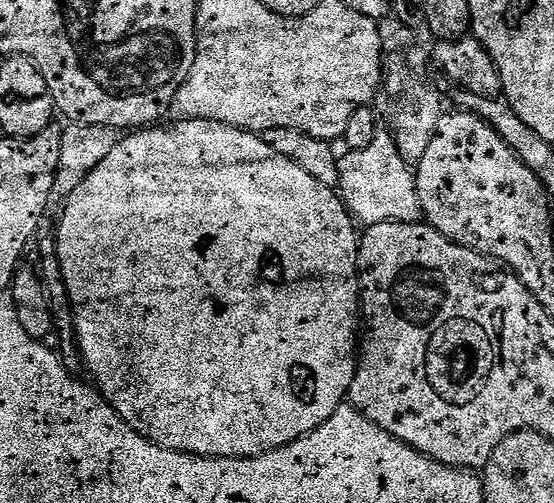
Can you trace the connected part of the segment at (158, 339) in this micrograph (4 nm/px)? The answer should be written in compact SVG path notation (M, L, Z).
M182 119L182 120L181 120L181 121L177 121L177 122L178 122L178 123L174 123L174 124L172 124L172 125L171 125L171 127L162 127L162 126L163 126L163 125L154 125L154 126L151 126L151 127L150 127L150 128L149 128L149 129L138 129L138 130L135 130L135 131L134 131L134 132L133 132L133 133L130 133L130 134L127 134L127 135L126 135L126 136L125 136L125 137L122 137L122 138L119 138L119 140L118 140L118 142L117 142L117 143L115 143L115 145L114 145L114 148L113 148L113 149L112 149L112 153L108 153L108 157L104 157L104 161L100 161L100 165L99 165L99 166L98 166L98 167L97 167L97 169L95 169L95 171L92 171L92 172L90 172L90 174L89 174L89 175L87 175L87 176L86 176L86 178L85 178L85 179L83 179L83 181L82 181L82 184L80 184L80 186L79 186L79 187L77 187L77 188L76 188L76 190L75 190L75 191L73 191L73 192L72 192L72 194L70 194L70 197L69 197L69 199L67 199L67 200L65 200L65 203L64 203L64 206L63 206L63 207L66 207L66 208L64 208L64 209L63 209L63 211L62 211L62 220L60 220L60 221L59 221L59 223L58 223L58 235L57 235L57 234L56 234L56 254L57 254L57 257L58 257L58 260L59 260L59 261L60 261L60 265L61 265L61 266L62 266L62 280L63 280L63 281L65 281L65 283L66 283L66 293L67 293L67 295L69 295L69 297L70 297L70 305L71 305L71 308L72 308L72 314L73 314L73 316L74 316L74 333L75 333L75 336L76 336L76 342L77 342L77 345L78 345L78 350L79 350L79 352L80 352L80 359L81 359L81 362L82 362L82 363L83 363L83 364L84 364L84 367L85 367L85 363L86 363L86 367L87 367L87 369L88 369L88 370L90 370L90 371L91 371L91 373L92 373L92 374L94 374L94 375L95 375L95 377L96 377L96 378L98 378L98 383L97 383L97 382L96 382L96 387L97 387L97 390L99 390L99 391L101 391L101 392L102 392L102 394L103 394L103 395L105 395L105 396L106 396L106 400L108 400L108 402L110 402L110 406L111 406L111 407L113 407L113 408L114 408L114 411L115 411L115 412L116 412L116 413L117 413L117 415L118 415L118 416L120 416L120 418L121 418L121 419L123 419L123 420L124 420L124 422L125 422L125 423L129 423L129 425L130 425L130 427L131 427L131 429L133 429L133 431L135 431L135 432L136 432L136 433L140 433L140 434L141 434L141 435L142 435L142 436L143 436L143 437L144 437L144 438L145 438L145 439L147 439L147 440L148 440L148 441L152 441L152 442L153 442L153 443L155 443L155 444L156 444L156 445L160 445L160 446L161 446L161 447L163 447L163 448L164 448L164 449L172 449L172 450L173 450L173 451L183 451L183 452L184 452L184 453L188 453L188 454L189 454L189 455L203 455L203 456L204 456L204 457L208 457L208 458L209 458L209 459L251 459L251 458L252 458L252 457L256 457L256 456L257 456L257 455L263 455L263 454L264 454L264 453L268 453L268 452L269 452L269 451L275 451L275 450L276 450L276 449L280 449L280 448L281 448L281 447L287 447L287 445L289 445L289 443L291 443L291 442L292 442L292 441L296 441L296 440L297 440L297 439L303 439L303 437L304 437L304 436L306 436L306 435L307 435L307 434L308 434L308 433L312 433L312 432L313 432L313 431L315 431L315 429L317 429L317 428L318 428L318 427L319 427L319 426L320 426L320 425L324 425L324 421L328 421L328 417L332 417L332 413L336 413L336 409L337 409L337 408L338 408L338 407L340 407L340 406L343 406L343 404L345 404L345 403L346 403L346 402L347 402L347 399L348 399L348 396L349 396L349 394L350 394L350 386L351 386L351 385L352 385L352 381L353 381L353 380L354 380L354 374L355 374L355 373L356 373L356 369L357 369L357 368L358 368L358 356L357 356L357 354L356 354L356 352L357 352L357 350L358 350L358 341L359 341L359 338L360 338L360 304L359 304L359 301L358 301L358 240L359 240L359 238L360 238L360 235L359 235L359 232L358 232L358 231L357 231L357 230L356 230L356 231L355 231L355 232L354 232L354 227L355 227L355 228L356 228L356 223L355 223L355 220L354 220L354 219L353 219L353 218L352 218L352 216L351 216L351 214L350 214L350 212L349 212L349 211L347 211L347 210L346 210L346 206L345 206L345 205L344 205L344 204L342 204L342 197L341 197L341 195L339 195L339 194L338 194L338 192L337 192L337 190L335 190L335 188L333 188L333 187L329 187L329 186L328 186L328 185L322 185L322 184L321 184L321 183L320 183L320 181L316 181L316 179L315 179L315 178L314 178L314 177L312 177L312 175L311 175L311 174L309 174L309 173L306 173L306 172L305 172L305 171L304 171L304 169L300 169L300 167L299 167L299 166L298 166L298 165L296 165L296 163L295 163L295 161L292 161L292 160L289 160L289 159L288 159L288 157L284 157L284 155L283 155L283 154L281 154L281 153L276 153L276 151L275 151L275 149L272 149L272 148L269 148L269 147L268 147L268 145L266 145L266 144L265 144L265 143L264 143L264 141L263 141L263 140L262 140L262 139L261 139L261 137L259 137L259 136L258 136L258 135L257 135L257 134L255 134L255 132L253 132L253 131L239 131L239 130L238 130L238 128L236 128L236 127L229 127L229 126L228 126L228 125L224 125L224 124L223 124L223 123L217 123L217 122L216 122L216 121L208 121L208 120L207 120L207 119Z

